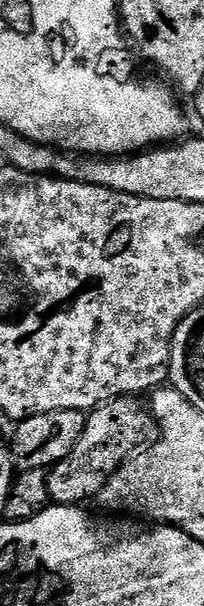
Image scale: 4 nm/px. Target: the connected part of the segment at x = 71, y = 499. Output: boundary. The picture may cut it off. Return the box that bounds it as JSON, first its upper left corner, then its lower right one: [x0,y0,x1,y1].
[48,398,150,505]

